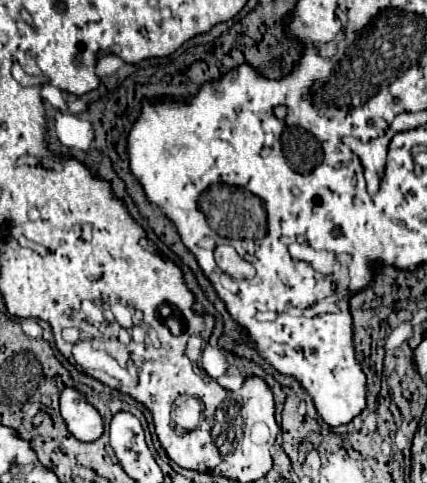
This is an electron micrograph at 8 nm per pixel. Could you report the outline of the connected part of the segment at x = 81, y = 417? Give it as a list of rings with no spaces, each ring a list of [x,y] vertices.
[[[69,387],[61,393],[61,415],[67,423],[67,429],[79,441],[95,441],[103,433],[103,419],[99,411],[85,399],[83,393]]]

